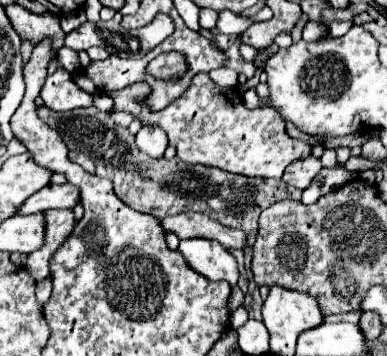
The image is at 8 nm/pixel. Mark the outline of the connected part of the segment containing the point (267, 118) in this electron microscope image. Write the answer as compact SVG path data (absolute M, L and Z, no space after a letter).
M196 74L192 86L172 104L160 112L150 112L130 98L142 96L144 84L136 84L120 94L112 94L116 112L130 112L142 126L160 126L168 134L170 146L178 150L178 158L186 164L204 164L214 166L226 172L244 174L244 176L262 176L262 178L280 178L284 168L296 160L310 154L310 146L294 140L286 134L284 120L270 106L248 110L242 102L238 90L228 90L228 96L222 88L212 82L208 74Z

